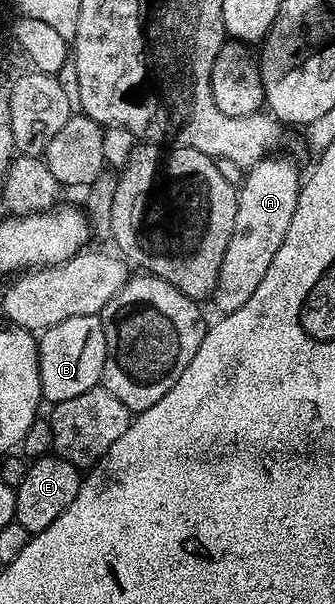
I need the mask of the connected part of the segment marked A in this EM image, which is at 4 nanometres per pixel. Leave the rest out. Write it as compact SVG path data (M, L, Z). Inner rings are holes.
M279 156L260 158L259 163L250 167L238 187L237 220L233 220L233 236L229 236L229 248L221 260L217 284L213 291L215 306L220 315L232 314L253 296L257 284L261 284L289 224L293 212L297 212L297 200L301 185L301 173L295 166L282 162Z

